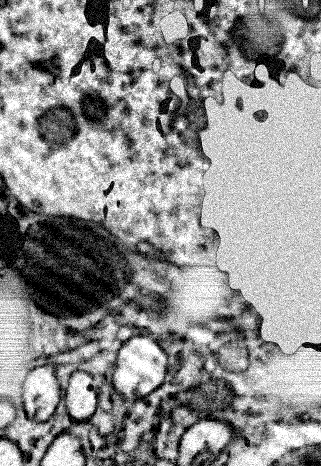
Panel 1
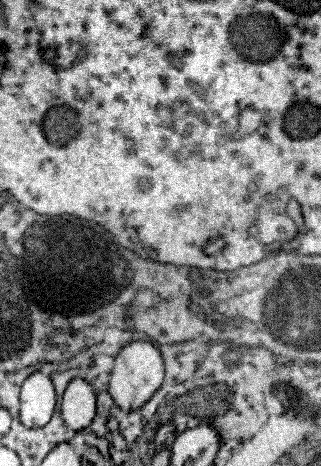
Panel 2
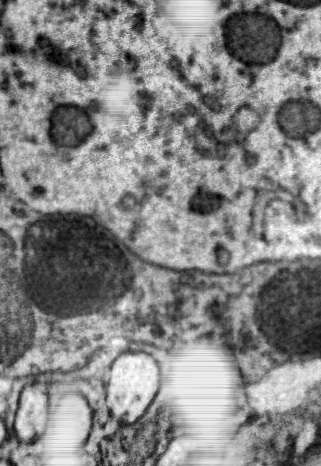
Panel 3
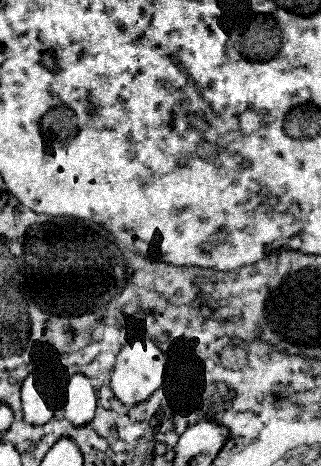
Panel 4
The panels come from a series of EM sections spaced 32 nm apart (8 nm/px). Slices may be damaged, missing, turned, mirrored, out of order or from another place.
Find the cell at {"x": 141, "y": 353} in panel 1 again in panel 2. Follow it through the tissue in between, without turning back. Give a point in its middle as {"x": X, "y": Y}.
{"x": 139, "y": 372}

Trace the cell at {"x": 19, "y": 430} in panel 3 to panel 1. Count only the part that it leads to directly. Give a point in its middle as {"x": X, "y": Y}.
{"x": 41, "y": 390}

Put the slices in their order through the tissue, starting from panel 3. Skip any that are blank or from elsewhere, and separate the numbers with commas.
3, 2, 4, 1

